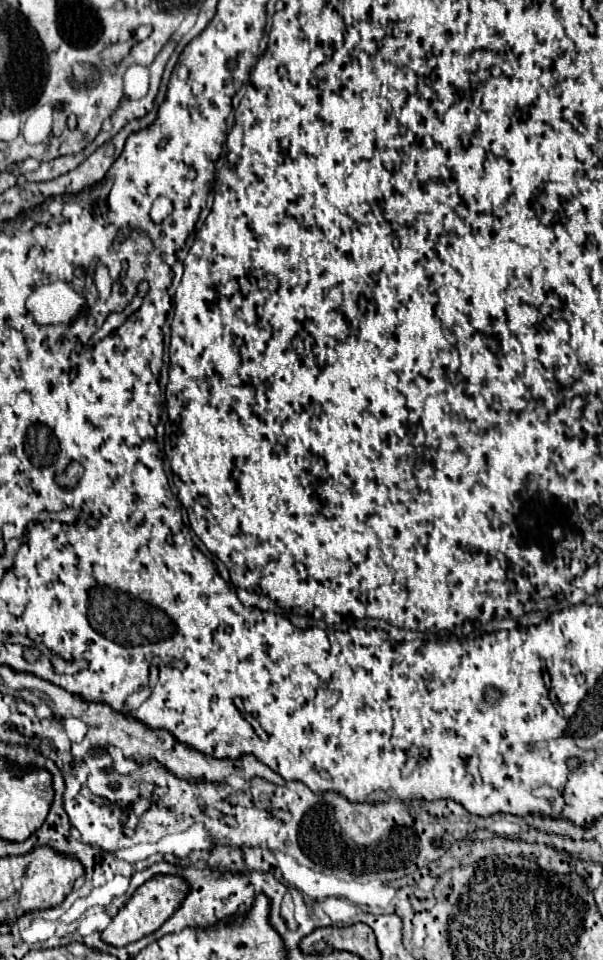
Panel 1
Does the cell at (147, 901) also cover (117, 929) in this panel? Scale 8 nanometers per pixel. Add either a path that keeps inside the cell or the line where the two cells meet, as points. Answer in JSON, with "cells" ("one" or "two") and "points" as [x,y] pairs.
{"cells":"one","points":[[119,923]]}

